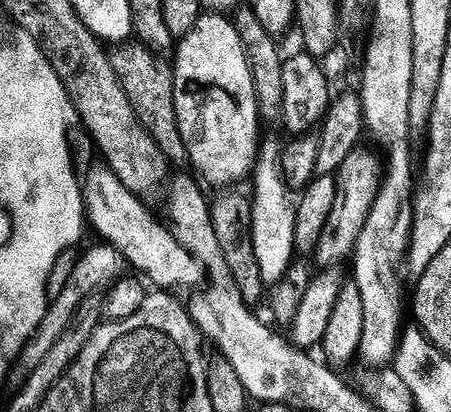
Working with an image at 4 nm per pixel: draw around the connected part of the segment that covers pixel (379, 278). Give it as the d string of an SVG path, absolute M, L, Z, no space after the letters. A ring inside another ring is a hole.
M393 173L391 179L383 179L351 255L352 278L359 289L359 297L363 299L363 337L357 351L365 351L365 359L369 359L369 363L384 363L387 367L397 356L403 330L401 275L397 272L397 266L402 266L403 256L409 249L414 195L415 189L403 191L401 183L393 183Z

